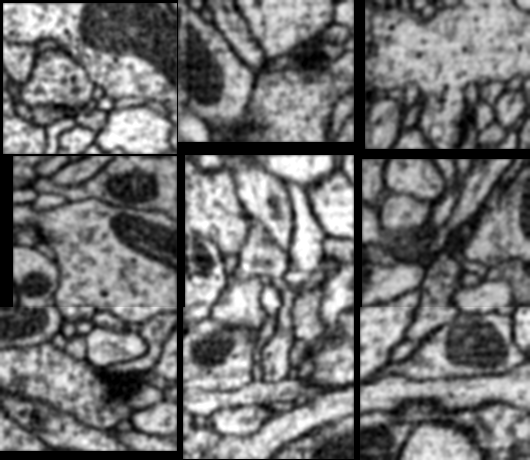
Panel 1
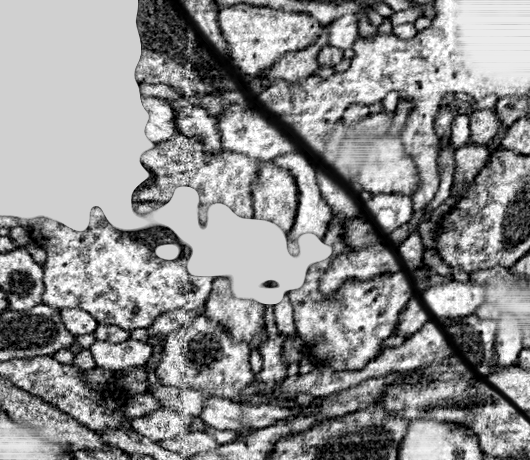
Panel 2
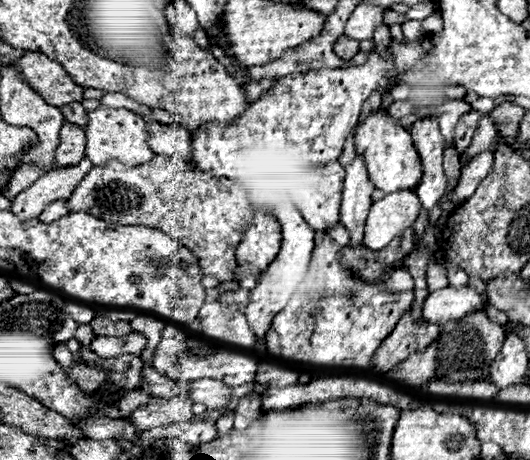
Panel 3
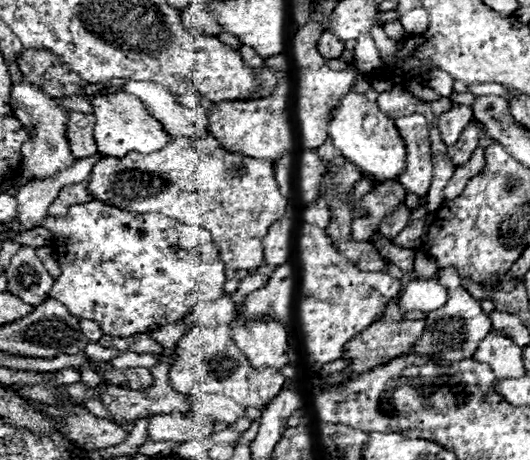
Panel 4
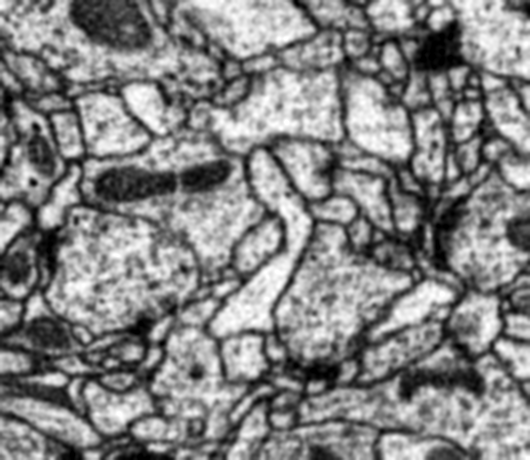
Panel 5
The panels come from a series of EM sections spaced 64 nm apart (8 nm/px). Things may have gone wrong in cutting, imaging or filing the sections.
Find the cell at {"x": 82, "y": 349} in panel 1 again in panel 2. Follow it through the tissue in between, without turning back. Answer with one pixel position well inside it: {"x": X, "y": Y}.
{"x": 83, "y": 361}

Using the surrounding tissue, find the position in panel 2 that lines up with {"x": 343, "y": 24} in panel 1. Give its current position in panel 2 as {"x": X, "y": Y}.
{"x": 331, "y": 47}

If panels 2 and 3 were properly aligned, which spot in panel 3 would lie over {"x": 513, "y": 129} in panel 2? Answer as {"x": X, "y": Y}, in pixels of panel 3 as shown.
{"x": 517, "y": 131}

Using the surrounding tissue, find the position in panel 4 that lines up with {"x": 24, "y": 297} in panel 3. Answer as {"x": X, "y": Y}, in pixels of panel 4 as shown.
{"x": 30, "y": 314}

